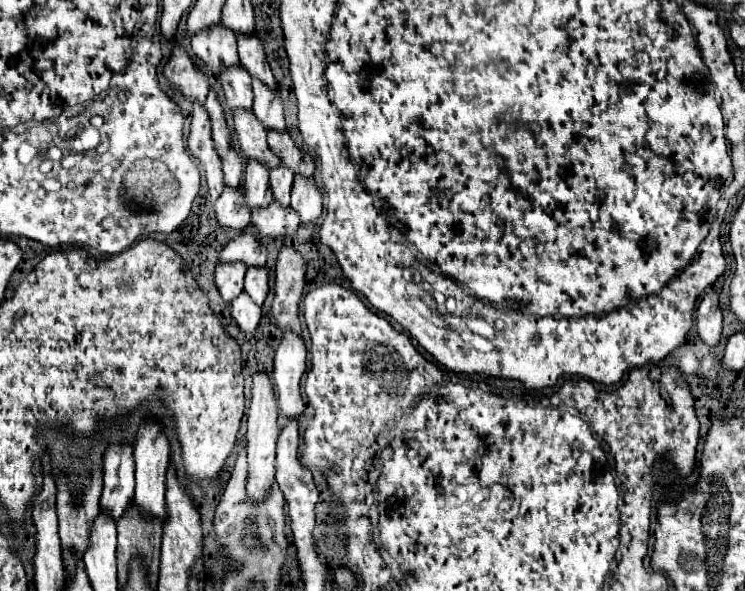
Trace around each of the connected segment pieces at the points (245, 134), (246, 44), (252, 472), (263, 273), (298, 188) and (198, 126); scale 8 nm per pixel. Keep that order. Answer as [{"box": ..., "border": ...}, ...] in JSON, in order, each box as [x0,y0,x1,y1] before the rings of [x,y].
[{"box":[233,107,279,167],"border":[[[237,107],[233,111],[233,115],[235,115],[237,139],[239,139],[239,145],[241,145],[241,151],[245,153],[245,157],[257,157],[259,161],[265,161],[265,165],[277,167],[279,165],[279,157],[275,153],[271,153],[273,149],[267,143],[265,127],[255,117],[253,109]]]},{"box":[237,33,275,89],"border":[[[239,33],[237,35],[237,45],[239,45],[239,59],[241,65],[245,65],[245,69],[251,73],[251,77],[257,77],[261,81],[265,81],[271,89],[275,85],[275,77],[269,69],[267,63],[267,55],[263,49],[261,39],[257,37],[257,33]]]},{"box":[247,373,279,503],"border":[[[265,373],[253,375],[253,389],[251,389],[251,403],[249,403],[249,427],[247,427],[247,457],[249,457],[249,485],[247,497],[251,503],[261,501],[271,481],[275,479],[275,441],[279,435],[279,407],[273,393],[273,383]]]},{"box":[245,267,269,305],"border":[[[249,267],[247,269],[245,293],[249,293],[251,299],[257,305],[263,305],[267,293],[269,293],[269,273],[267,273],[267,267]]]},{"box":[291,173,323,223],"border":[[[301,173],[295,175],[293,191],[291,191],[291,205],[297,209],[301,223],[315,221],[323,209],[323,197],[313,177],[305,177]]]},{"box":[189,103,223,201],"border":[[[193,103],[193,113],[191,113],[191,135],[189,135],[189,151],[201,159],[201,165],[205,169],[207,185],[209,185],[209,195],[211,201],[215,201],[221,195],[223,189],[223,167],[221,159],[215,151],[213,137],[211,137],[211,121],[205,105]]]}]

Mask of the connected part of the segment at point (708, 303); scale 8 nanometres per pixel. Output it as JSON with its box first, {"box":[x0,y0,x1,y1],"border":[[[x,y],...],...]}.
{"box":[697,289,723,347],"border":[[[713,289],[707,291],[699,303],[697,329],[699,329],[699,337],[707,345],[713,347],[719,343],[721,329],[723,329],[723,315],[721,315],[721,307],[719,307],[719,293]]]}

